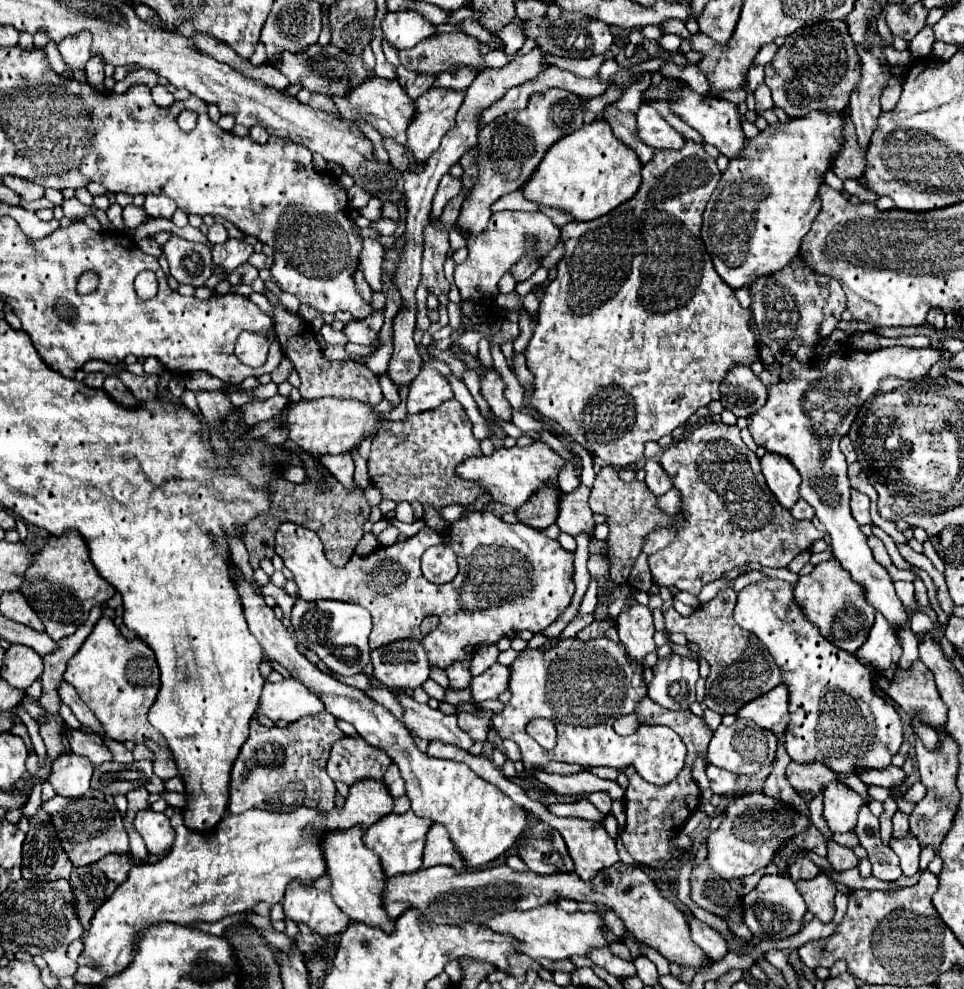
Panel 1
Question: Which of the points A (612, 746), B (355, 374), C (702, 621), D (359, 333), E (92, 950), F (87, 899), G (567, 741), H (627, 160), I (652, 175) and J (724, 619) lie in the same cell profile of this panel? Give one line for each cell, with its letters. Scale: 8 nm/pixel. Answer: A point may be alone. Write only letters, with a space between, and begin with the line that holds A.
A G
B
C J
D
E
F
H
I

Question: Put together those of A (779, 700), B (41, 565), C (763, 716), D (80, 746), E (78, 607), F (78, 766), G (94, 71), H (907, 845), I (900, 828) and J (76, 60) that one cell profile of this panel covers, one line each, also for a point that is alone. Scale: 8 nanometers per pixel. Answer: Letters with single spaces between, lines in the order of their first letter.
A C
B E
D
F
G
H
I
J

